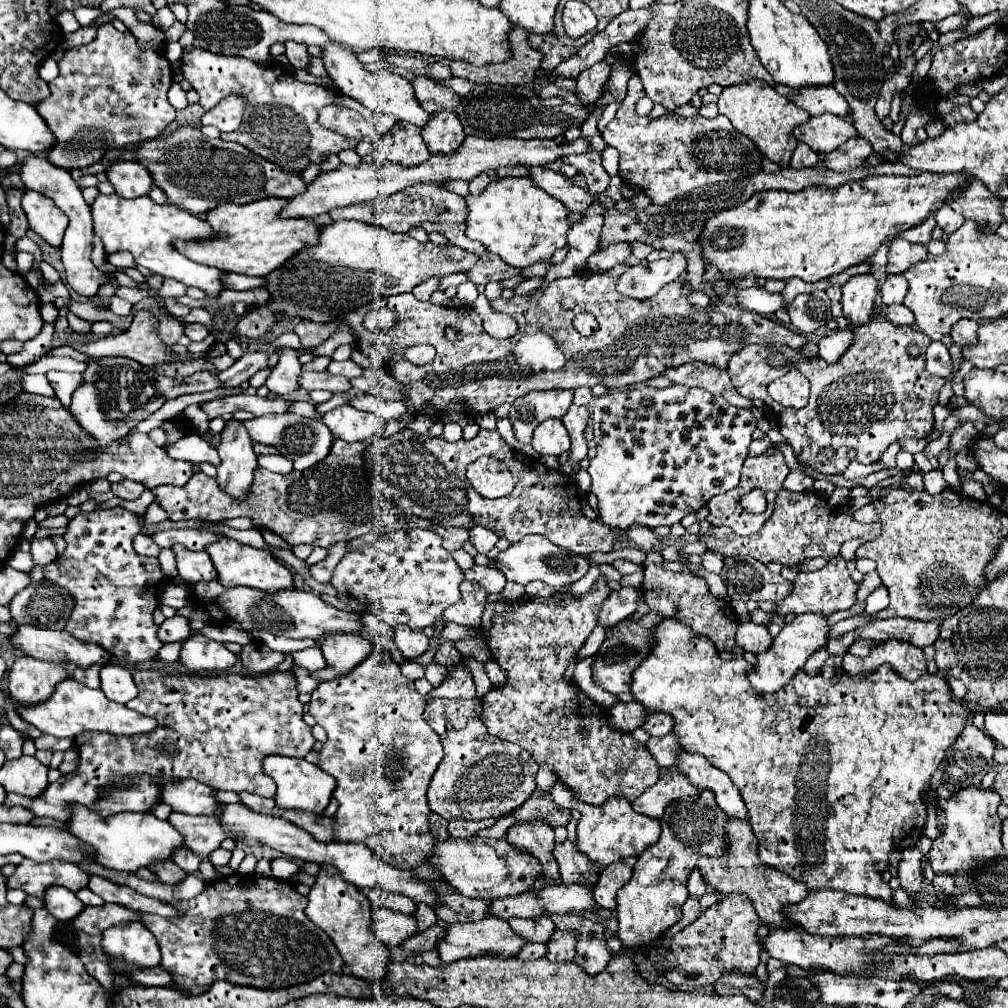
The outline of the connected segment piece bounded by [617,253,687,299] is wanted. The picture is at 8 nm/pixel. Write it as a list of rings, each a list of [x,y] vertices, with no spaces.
[[[673,253],[671,259],[651,261],[647,267],[631,265],[617,281],[617,291],[635,299],[651,299],[659,293],[659,289],[679,277],[685,271],[687,261],[681,253]]]

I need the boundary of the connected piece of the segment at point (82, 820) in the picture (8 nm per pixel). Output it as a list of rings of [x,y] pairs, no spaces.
[[[71,803],[69,813],[71,817],[65,821],[67,831],[71,831],[71,835],[93,851],[91,859],[105,867],[137,871],[153,861],[169,859],[171,849],[183,845],[183,837],[169,825],[169,821],[161,821],[153,813],[117,813],[111,817],[101,817],[79,803]]]

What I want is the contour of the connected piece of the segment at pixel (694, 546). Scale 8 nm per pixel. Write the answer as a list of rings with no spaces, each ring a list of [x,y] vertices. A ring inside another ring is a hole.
[[[695,541],[695,543],[687,543],[687,545],[679,551],[679,555],[681,555],[681,559],[685,559],[687,555],[703,555],[705,551],[707,551],[707,545],[701,543],[701,541]]]

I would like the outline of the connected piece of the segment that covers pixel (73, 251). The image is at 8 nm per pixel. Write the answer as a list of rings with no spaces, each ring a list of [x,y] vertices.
[[[27,155],[23,159],[23,163],[19,165],[19,175],[21,181],[25,183],[27,189],[39,191],[47,197],[51,197],[55,201],[55,205],[65,211],[65,215],[69,217],[69,227],[65,231],[63,243],[61,243],[61,257],[63,257],[63,265],[65,265],[65,273],[67,273],[67,283],[85,297],[93,297],[103,281],[103,277],[107,273],[99,271],[93,261],[91,261],[91,251],[93,251],[93,223],[91,223],[91,209],[85,203],[81,191],[77,189],[75,181],[71,179],[69,171],[59,169],[55,165],[51,165],[47,159],[39,157],[39,155]]]

